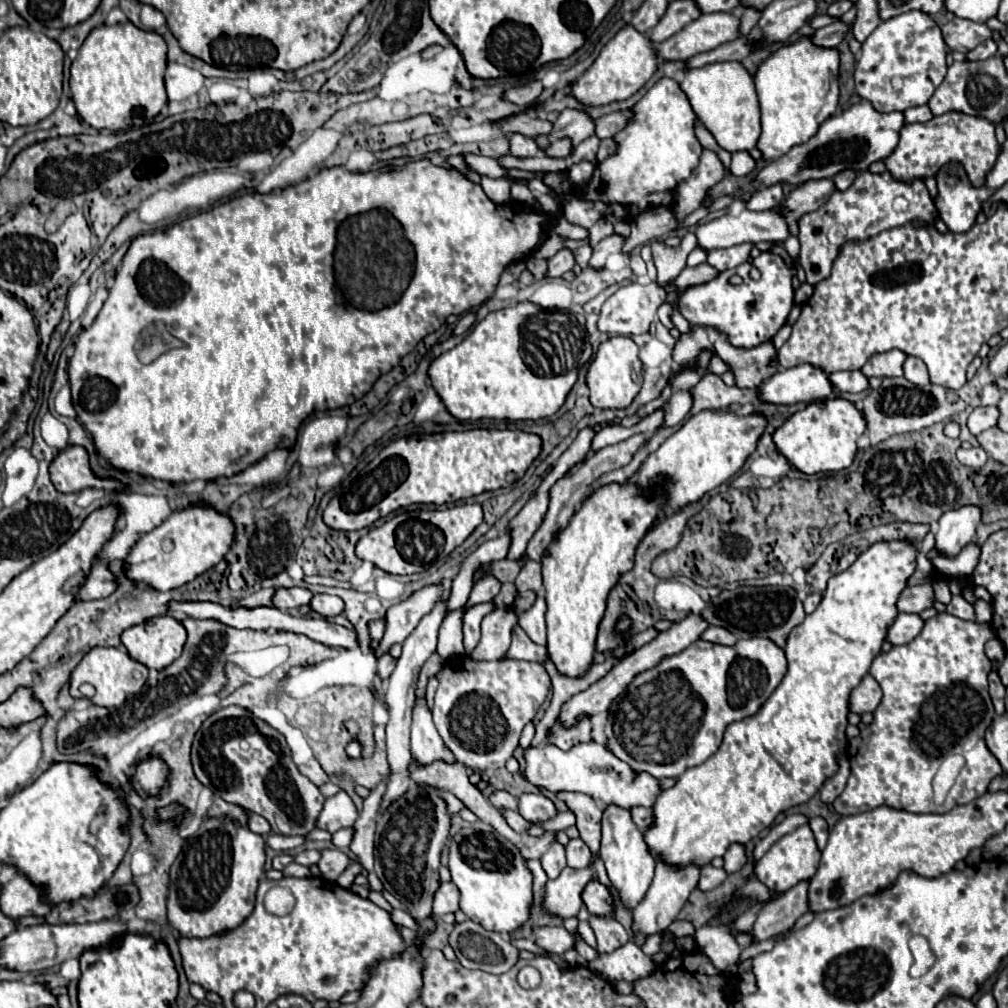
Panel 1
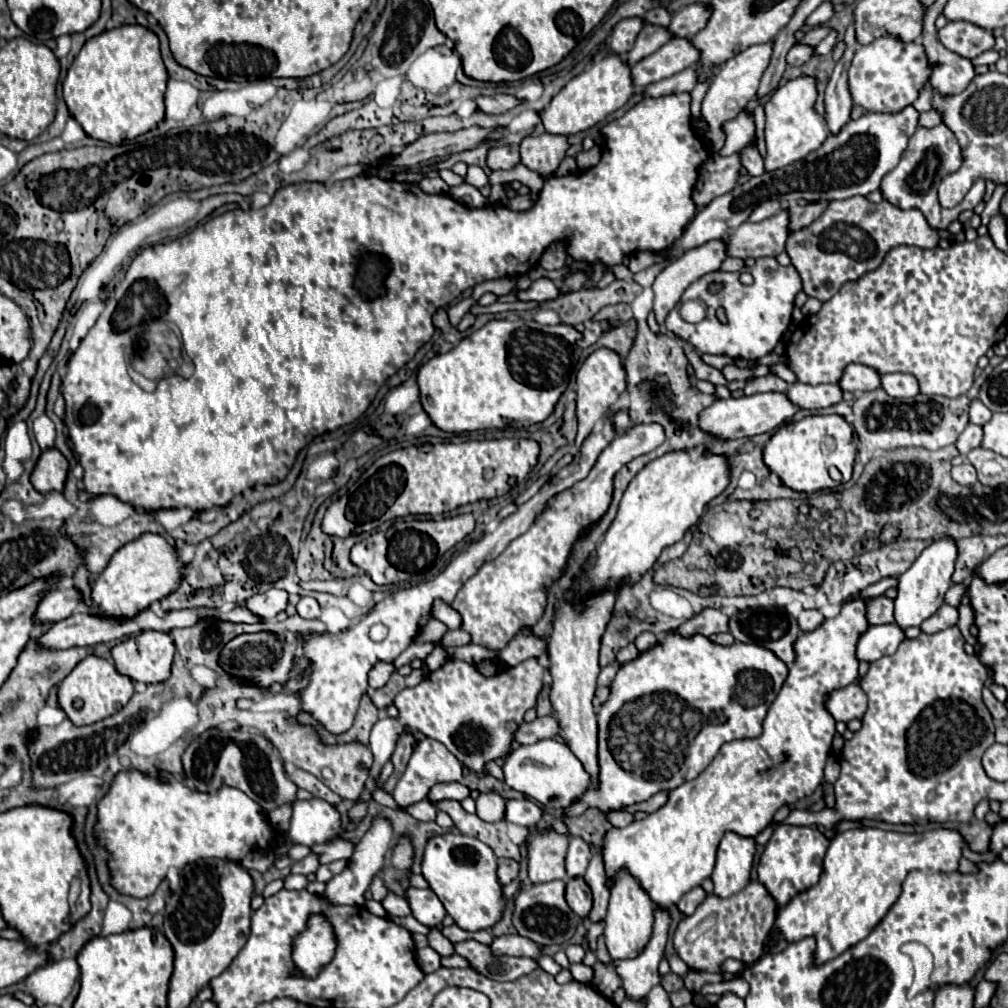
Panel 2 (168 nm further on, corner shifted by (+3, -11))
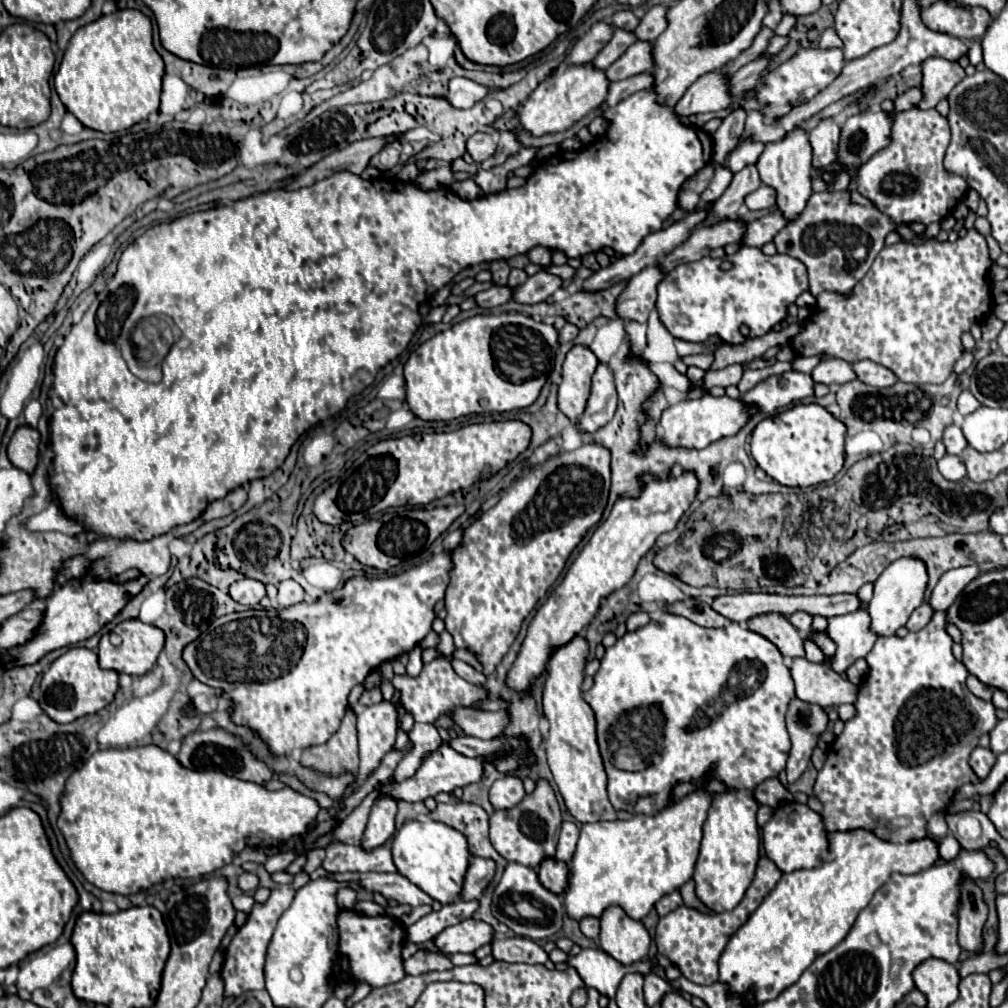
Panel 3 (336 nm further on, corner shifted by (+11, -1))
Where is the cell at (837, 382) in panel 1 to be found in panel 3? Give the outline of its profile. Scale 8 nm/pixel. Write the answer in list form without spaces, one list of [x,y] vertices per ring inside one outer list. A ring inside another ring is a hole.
[[[784,372],[780,376],[770,376],[764,382],[748,390],[740,400],[748,408],[756,408],[762,414],[772,414],[778,408],[788,406],[790,402],[812,396],[812,380],[802,372]]]

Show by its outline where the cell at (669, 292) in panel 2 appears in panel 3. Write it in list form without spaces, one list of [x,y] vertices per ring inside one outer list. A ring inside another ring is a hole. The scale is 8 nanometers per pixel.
[[[648,266],[632,276],[616,300],[616,314],[622,320],[646,322],[656,304],[656,286],[664,278],[658,266]]]

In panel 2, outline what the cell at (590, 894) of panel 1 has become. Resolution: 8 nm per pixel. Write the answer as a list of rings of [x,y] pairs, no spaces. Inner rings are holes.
[[[572,878],[568,882],[566,902],[580,918],[588,918],[588,914],[592,910],[592,894],[590,894],[590,888],[586,886],[586,882],[582,878]]]

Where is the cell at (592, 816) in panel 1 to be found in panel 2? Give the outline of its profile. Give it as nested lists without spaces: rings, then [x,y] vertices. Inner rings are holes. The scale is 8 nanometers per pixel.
[[[590,846],[590,848],[592,848],[592,858],[590,858],[588,870],[584,874],[584,880],[590,886],[592,896],[594,896],[594,908],[588,916],[588,920],[596,922],[596,920],[604,920],[604,916],[606,916],[610,888],[608,888],[608,878],[604,876],[604,864],[600,864],[600,848],[596,848],[596,846]]]

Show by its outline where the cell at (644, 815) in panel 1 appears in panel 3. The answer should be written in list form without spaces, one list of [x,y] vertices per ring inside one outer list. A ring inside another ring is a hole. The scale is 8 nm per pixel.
[[[576,636],[570,644],[558,648],[550,662],[544,684],[544,716],[550,722],[546,740],[548,766],[568,812],[582,824],[598,820],[616,820],[616,810],[606,796],[606,772],[596,744],[596,720],[592,708],[582,698],[582,670],[586,666],[588,642]]]

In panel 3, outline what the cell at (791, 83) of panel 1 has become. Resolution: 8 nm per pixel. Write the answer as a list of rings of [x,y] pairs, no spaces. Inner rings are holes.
[[[794,128],[782,140],[768,142],[762,156],[758,158],[756,166],[758,166],[762,182],[772,186],[778,192],[776,210],[784,216],[786,222],[796,220],[802,214],[802,210],[812,194],[812,148],[808,142],[808,134],[804,130]]]

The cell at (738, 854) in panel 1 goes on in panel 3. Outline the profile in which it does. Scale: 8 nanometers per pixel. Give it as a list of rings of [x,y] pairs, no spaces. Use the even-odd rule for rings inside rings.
[[[668,612],[634,632],[626,632],[614,646],[606,648],[600,668],[594,674],[594,686],[584,694],[584,700],[596,714],[598,746],[608,774],[608,798],[614,810],[656,814],[670,806],[676,784],[706,776],[728,786],[724,794],[712,796],[692,874],[696,896],[714,912],[732,910],[744,898],[754,878],[760,852],[760,832],[756,824],[760,804],[754,798],[754,788],[786,768],[790,736],[784,716],[792,698],[794,682],[790,668],[784,664],[780,650],[764,636],[738,622],[730,622],[724,628],[704,628]]]

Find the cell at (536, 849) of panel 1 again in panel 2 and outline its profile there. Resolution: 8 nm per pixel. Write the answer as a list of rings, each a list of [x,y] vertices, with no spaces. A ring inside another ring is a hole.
[[[510,858],[498,860],[498,880],[502,886],[506,886],[514,878],[518,878],[518,872],[520,872],[520,864],[516,860],[510,860]]]

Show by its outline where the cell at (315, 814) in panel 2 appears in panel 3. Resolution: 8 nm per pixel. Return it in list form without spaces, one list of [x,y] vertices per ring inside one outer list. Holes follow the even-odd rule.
[[[150,744],[150,746],[136,746],[136,748],[124,748],[124,750],[118,750],[118,748],[108,748],[108,750],[96,750],[96,754],[92,754],[92,758],[88,758],[88,762],[82,764],[80,770],[72,772],[64,784],[64,792],[60,796],[60,816],[58,816],[58,828],[66,840],[66,846],[70,850],[70,856],[76,864],[76,868],[82,872],[82,876],[94,884],[96,888],[100,890],[106,890],[106,892],[114,892],[114,894],[136,894],[138,890],[146,890],[154,884],[160,884],[164,880],[170,880],[170,878],[200,878],[200,876],[206,876],[214,870],[220,870],[224,868],[226,864],[232,862],[234,854],[242,852],[246,846],[254,846],[254,848],[268,848],[268,846],[280,846],[284,844],[286,840],[290,840],[292,836],[296,834],[302,834],[306,832],[308,824],[312,820],[316,820],[320,812],[320,806],[292,790],[292,788],[282,788],[282,790],[276,790],[276,792],[268,792],[264,790],[264,786],[260,784],[254,784],[254,782],[246,782],[246,780],[238,780],[238,778],[232,778],[232,776],[226,776],[224,772],[216,772],[216,770],[188,770],[184,766],[180,766],[180,762],[166,750],[158,748],[156,744]]]

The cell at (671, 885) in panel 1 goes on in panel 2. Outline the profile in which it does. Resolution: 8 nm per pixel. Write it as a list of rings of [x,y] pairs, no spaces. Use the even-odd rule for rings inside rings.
[[[654,908],[654,926],[652,926],[652,936],[648,944],[644,946],[644,952],[632,960],[616,960],[614,968],[618,976],[622,978],[622,986],[630,998],[642,998],[650,992],[652,986],[660,984],[658,976],[658,962],[664,956],[664,946],[668,940],[668,930],[670,930],[670,912],[664,908]]]

